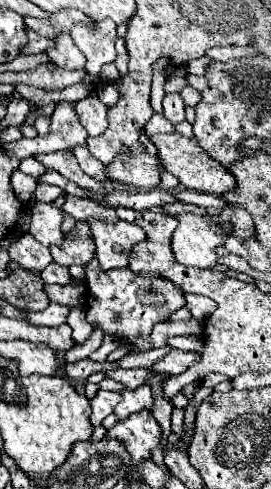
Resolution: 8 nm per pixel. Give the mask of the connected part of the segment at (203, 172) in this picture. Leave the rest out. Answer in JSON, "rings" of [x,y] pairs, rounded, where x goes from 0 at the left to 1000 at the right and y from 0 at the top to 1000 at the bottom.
{"rings":[[[576,274],[561,278],[568,299],[583,303],[583,323],[613,339],[627,356],[642,356],[679,384],[723,389],[723,393],[760,393],[790,401],[827,401],[834,393],[863,393],[863,360],[827,348],[812,331],[790,323],[760,319],[745,303],[731,303],[731,290],[716,282],[679,282],[672,274]]]}

